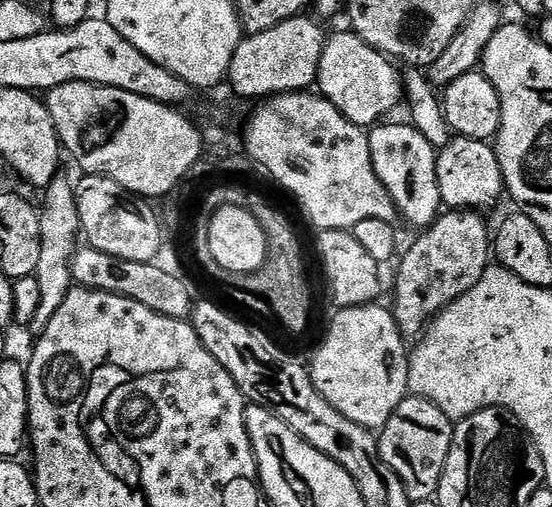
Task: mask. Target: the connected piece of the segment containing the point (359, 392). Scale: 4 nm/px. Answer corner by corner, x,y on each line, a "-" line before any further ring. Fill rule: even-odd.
374,304
372,306
352,306
346,310
338,309
337,315
329,322
329,331
317,350
317,355
311,362
311,373
315,388
347,420
355,420
355,424
363,424
363,428
380,432
391,420
395,408
410,393
409,388
409,354
406,339
397,322
393,318
392,309
388,305

